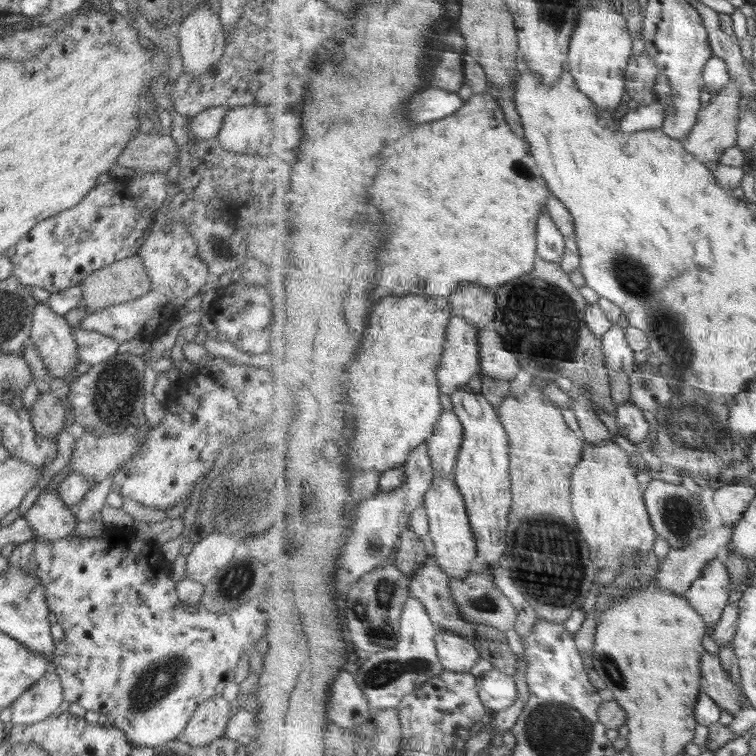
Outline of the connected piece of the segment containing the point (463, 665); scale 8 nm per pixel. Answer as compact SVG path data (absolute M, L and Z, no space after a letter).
M451 629L439 630L436 642L442 664L452 672L470 672L482 658L474 641Z

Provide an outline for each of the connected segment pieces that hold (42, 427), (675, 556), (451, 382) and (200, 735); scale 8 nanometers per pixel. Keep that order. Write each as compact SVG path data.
M52 391L39 392L28 411L34 432L42 438L55 438L66 426L65 401L56 398Z
M717 523L693 546L682 550L673 550L663 562L662 570L656 575L656 580L652 583L660 586L660 588L666 588L672 590L672 592L686 596L688 591L690 591L690 587L694 586L694 581L702 577L704 569L706 569L710 561L726 557L735 529L734 525L726 526Z
M452 317L444 352L444 362L439 370L444 394L451 395L458 389L467 387L474 376L482 376L480 328L467 318Z
M221 695L200 703L188 720L184 732L177 739L190 744L191 748L197 748L224 737L226 724L234 708L235 705L226 701Z

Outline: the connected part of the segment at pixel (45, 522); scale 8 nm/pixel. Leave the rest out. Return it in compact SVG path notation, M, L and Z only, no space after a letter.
M42 490L24 518L30 524L31 540L34 541L52 542L75 538L75 528L79 522L62 503L57 490Z

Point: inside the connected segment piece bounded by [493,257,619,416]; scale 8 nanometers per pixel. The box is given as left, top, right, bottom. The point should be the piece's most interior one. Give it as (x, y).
(542, 317)

